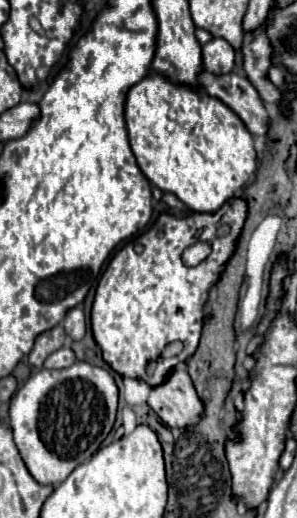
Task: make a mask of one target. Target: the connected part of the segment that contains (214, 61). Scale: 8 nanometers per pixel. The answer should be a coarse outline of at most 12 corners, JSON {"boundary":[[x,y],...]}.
{"boundary":[[224,38],[202,46],[208,72],[234,70],[234,48]]}

